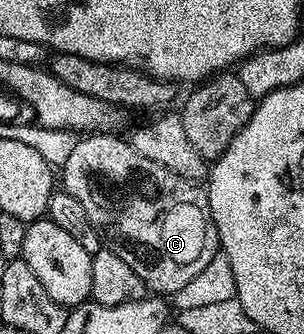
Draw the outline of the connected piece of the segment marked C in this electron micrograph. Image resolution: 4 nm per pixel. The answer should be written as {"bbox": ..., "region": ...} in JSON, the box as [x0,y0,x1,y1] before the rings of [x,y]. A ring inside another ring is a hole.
{"bbox":[62,133,220,297],"region":[[[88,133],[77,138],[74,149],[70,152],[70,158],[62,168],[62,174],[64,174],[62,187],[74,197],[78,197],[78,201],[82,201],[82,205],[86,208],[86,217],[91,221],[92,226],[103,236],[107,246],[114,253],[118,253],[118,257],[122,257],[122,261],[126,261],[126,265],[130,265],[130,269],[138,273],[138,277],[142,277],[145,288],[157,296],[172,297],[176,291],[193,281],[194,277],[198,276],[198,273],[201,273],[220,251],[220,238],[216,235],[212,214],[208,212],[208,193],[203,186],[197,185],[193,180],[175,175],[170,169],[158,165],[158,161],[150,161],[150,157],[142,157],[142,153],[138,153],[138,149],[134,149],[127,138],[119,139],[120,137],[116,133]]]}

